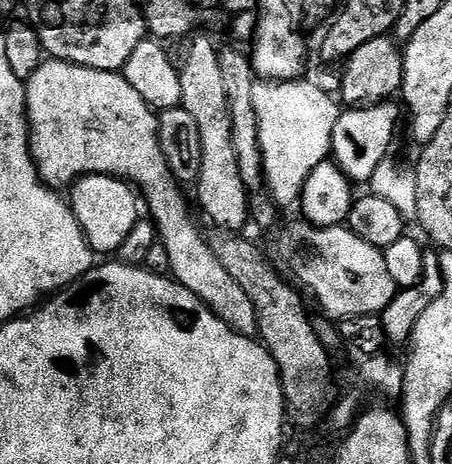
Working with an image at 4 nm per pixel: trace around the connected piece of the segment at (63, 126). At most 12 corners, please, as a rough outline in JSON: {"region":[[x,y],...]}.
{"region":[[45,60],[28,150],[64,191],[140,185],[172,277],[235,333],[254,305],[190,220],[158,113],[119,72]]}

